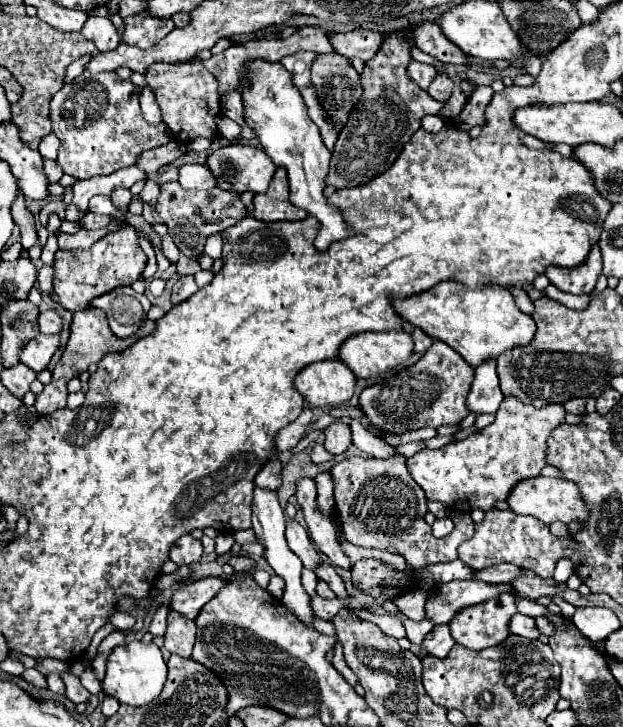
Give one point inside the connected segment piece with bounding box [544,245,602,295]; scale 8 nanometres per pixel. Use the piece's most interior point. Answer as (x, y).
(579, 281)

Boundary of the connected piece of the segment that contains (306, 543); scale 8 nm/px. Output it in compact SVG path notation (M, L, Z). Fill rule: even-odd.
M288 519L288 523L286 523L286 539L290 543L290 549L301 559L303 566L314 571L321 563L321 558L312 547L308 531L296 519Z

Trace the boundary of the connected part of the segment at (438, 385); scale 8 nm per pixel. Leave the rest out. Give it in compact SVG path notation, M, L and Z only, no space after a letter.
M434 341L432 347L414 365L400 369L382 383L362 389L358 395L358 407L368 417L370 425L388 433L406 433L426 425L458 425L470 411L466 409L466 397L470 383L474 379L474 369L454 353L442 341Z

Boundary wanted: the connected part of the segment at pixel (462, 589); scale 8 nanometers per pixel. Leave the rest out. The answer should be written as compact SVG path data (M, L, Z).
M450 581L442 583L438 589L438 597L434 601L426 601L426 619L432 623L448 623L462 609L486 599L494 599L500 593L514 593L510 585L490 585L482 581Z

